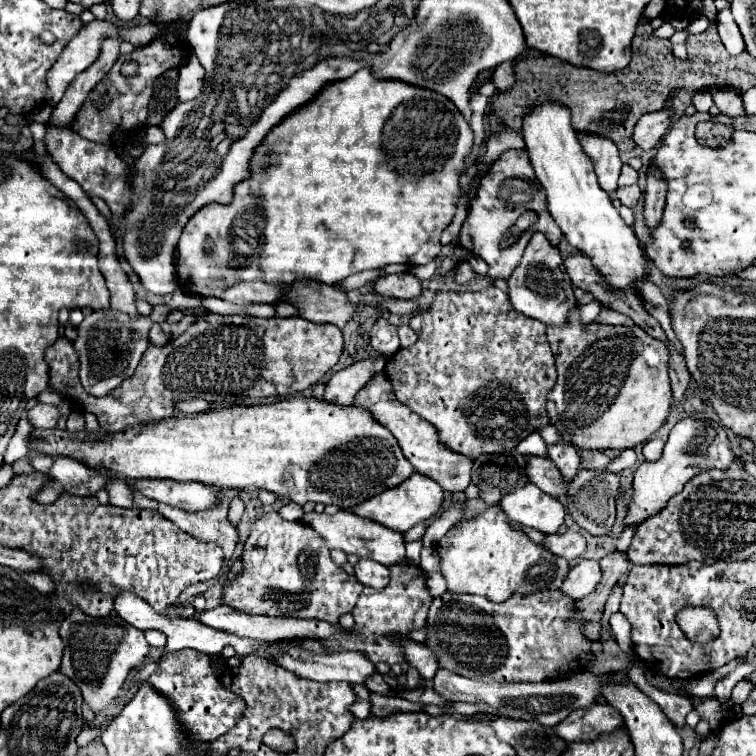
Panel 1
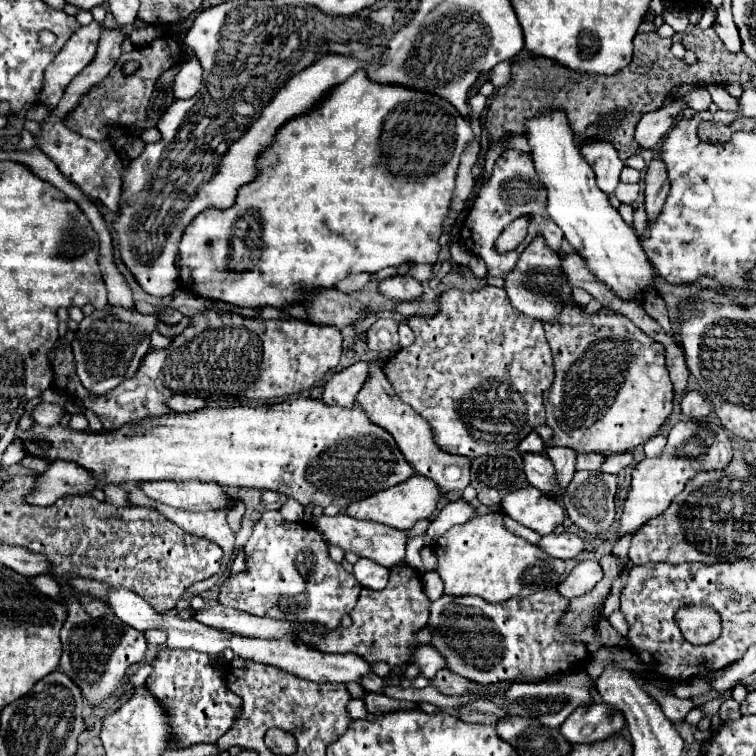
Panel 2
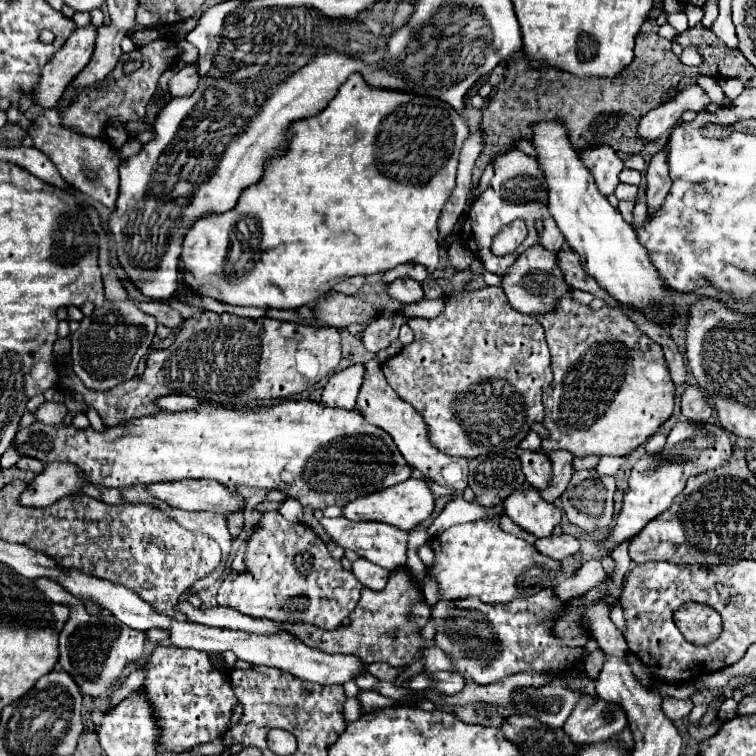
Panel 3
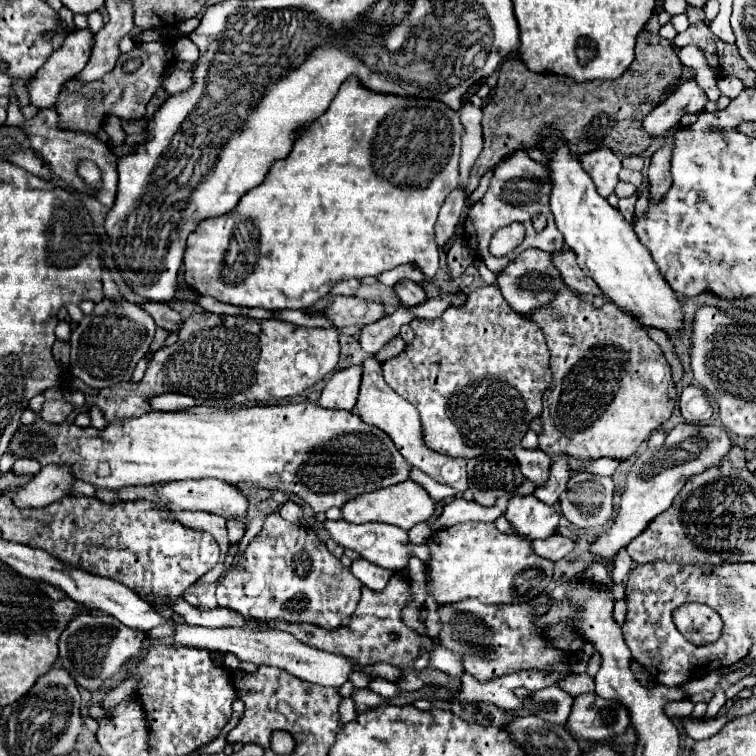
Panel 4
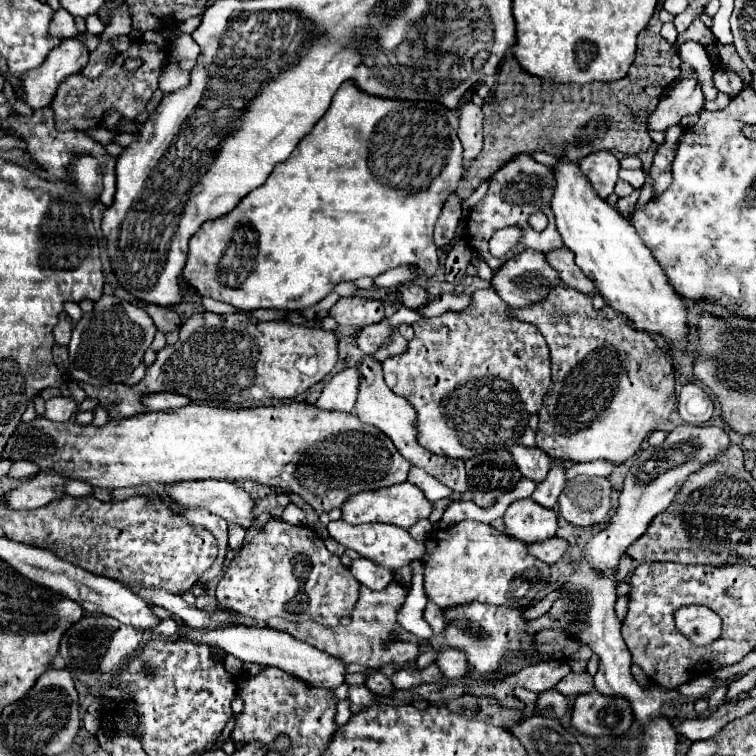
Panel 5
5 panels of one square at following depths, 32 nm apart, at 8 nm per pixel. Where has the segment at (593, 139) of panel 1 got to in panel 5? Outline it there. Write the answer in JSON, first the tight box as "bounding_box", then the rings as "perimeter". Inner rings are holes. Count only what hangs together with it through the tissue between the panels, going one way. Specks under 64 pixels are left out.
{"bounding_box":[580,152,620,198],"perimeter":[[[594,152],[592,156],[584,156],[584,160],[580,160],[580,168],[600,198],[608,198],[614,192],[620,160],[612,152]]]}

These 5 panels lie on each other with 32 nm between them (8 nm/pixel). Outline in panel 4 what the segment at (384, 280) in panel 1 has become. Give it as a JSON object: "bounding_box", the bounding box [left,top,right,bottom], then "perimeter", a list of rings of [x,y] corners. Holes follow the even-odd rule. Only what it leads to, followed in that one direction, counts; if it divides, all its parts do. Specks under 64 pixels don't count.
{"bounding_box":[394,280,426,306],"perimeter":[[[406,280],[406,282],[396,282],[394,284],[394,294],[400,298],[404,306],[414,306],[426,300],[426,294],[418,282]]]}

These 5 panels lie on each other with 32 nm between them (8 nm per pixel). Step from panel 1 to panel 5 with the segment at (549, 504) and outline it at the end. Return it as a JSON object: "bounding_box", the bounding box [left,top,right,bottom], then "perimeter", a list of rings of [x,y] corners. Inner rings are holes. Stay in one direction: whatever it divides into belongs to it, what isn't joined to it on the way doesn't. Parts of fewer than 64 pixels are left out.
{"bounding_box":[504,498,558,544],"perimeter":[[[532,498],[514,500],[504,514],[508,536],[528,544],[556,536],[558,514],[552,508],[536,504]]]}

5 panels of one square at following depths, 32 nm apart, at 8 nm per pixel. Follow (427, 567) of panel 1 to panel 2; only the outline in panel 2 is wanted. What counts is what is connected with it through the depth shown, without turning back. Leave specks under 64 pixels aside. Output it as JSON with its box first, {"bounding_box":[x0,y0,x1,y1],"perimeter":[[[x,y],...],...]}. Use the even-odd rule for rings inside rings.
{"bounding_box":[420,546,438,572],"perimeter":[[[424,546],[424,548],[420,550],[420,556],[424,558],[424,568],[426,568],[426,572],[430,572],[430,570],[436,570],[436,564],[438,564],[438,560],[436,560],[436,552],[434,552],[432,548]]]}

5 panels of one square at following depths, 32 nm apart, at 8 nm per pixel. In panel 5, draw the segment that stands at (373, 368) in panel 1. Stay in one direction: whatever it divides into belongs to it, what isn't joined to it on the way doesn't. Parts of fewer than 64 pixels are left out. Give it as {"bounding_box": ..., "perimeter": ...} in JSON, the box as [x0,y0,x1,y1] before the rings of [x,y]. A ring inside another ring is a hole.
{"bounding_box":[316,366,360,412],"perimeter":[[[356,366],[338,372],[324,386],[316,406],[320,406],[322,410],[352,412],[358,396],[358,382],[360,382],[360,372],[356,372]]]}

